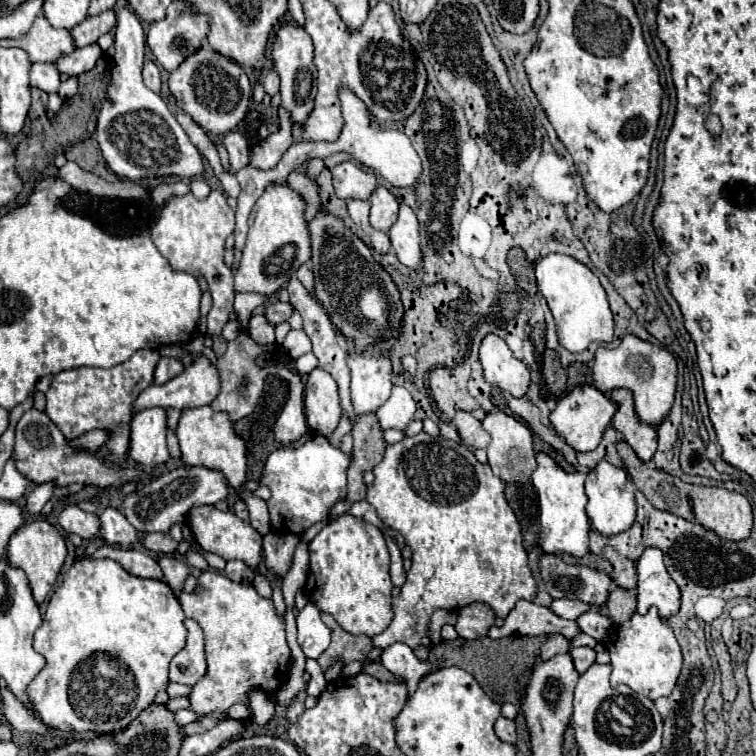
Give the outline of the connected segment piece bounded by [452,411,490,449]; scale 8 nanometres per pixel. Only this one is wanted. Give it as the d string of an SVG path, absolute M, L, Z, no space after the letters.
M460 411L460 413L456 413L452 423L456 425L456 429L458 429L460 437L464 439L464 443L468 443L468 445L472 445L476 449L486 449L488 447L490 437L484 431L482 423L476 417L472 417L472 413Z

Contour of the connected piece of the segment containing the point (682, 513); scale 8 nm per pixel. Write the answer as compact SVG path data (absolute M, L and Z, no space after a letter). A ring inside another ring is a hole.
M620 441L618 443L618 453L622 457L622 461L626 463L632 483L646 495L646 499L662 509L662 511L670 511L678 517L684 517L688 521L700 523L706 529L716 531L722 539L730 539L730 541L742 541L746 537L750 537L752 531L752 505L750 501L736 491L728 491L724 487L708 487L708 485L692 485L692 483L684 483L680 477L664 473L662 469L652 467L652 463L640 461L640 457L636 457L634 449L626 443Z

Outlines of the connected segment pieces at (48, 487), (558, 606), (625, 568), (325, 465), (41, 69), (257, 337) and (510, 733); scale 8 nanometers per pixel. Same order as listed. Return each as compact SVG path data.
M54 483L38 485L38 487L28 495L26 511L30 511L30 513L40 513L42 507L46 505L46 501L52 497L52 491L54 491Z
M556 599L550 609L552 609L558 617L578 619L582 613L594 609L594 605L584 605L584 601L572 601L572 599Z
M608 545L608 549L604 549L604 557L614 565L614 583L636 591L636 561L628 561L628 557L620 557L620 553L616 553L616 549L612 549Z
M312 435L300 447L282 447L270 453L260 485L272 491L268 499L272 529L280 533L302 533L302 529L326 519L330 507L348 495L346 473L350 463L352 453L334 447L324 435Z
M32 63L32 67L30 67L30 85L38 87L46 93L58 91L60 89L60 77L58 77L56 65Z
M256 311L252 315L246 329L256 343L272 343L274 341L274 327L268 323L268 319L264 317L262 311Z
M498 717L494 729L496 729L496 735L498 735L502 741L506 741L506 743L516 743L514 721L510 721L510 719L506 719L506 717Z

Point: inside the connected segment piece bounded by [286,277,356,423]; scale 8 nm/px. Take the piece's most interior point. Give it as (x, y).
(332, 357)

